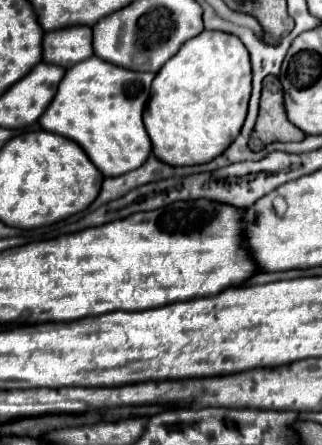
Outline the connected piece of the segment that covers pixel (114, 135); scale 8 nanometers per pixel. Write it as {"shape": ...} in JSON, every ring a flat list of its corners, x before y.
{"shape":[[92,55,84,59,84,63,76,63,76,67,66,71,56,97,40,117,40,125,44,131,80,143,104,177,124,175,140,167,140,163,152,153,152,141,142,121,152,79,154,73,130,71]]}

